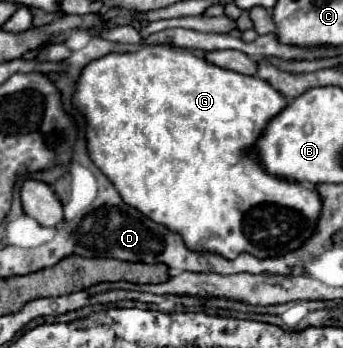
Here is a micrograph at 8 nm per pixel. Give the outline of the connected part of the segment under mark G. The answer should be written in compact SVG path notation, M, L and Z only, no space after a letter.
M154 44L154 46L142 46L134 52L112 52L102 58L92 60L82 68L80 78L74 84L74 96L72 96L74 108L82 112L86 118L86 144L88 144L88 154L92 162L110 178L110 182L116 186L120 192L122 200L148 218L152 218L158 224L168 226L172 232L182 234L186 246L190 250L198 252L218 252L224 258L236 258L240 252L250 252L258 258L268 258L268 256L280 256L290 250L296 250L302 246L302 242L310 236L310 232L316 228L320 210L322 210L322 198L312 186L298 184L298 182L288 182L276 176L270 176L264 172L260 166L258 158L250 152L252 144L256 144L258 136L262 134L262 128L266 128L266 120L270 116L276 116L284 106L286 100L276 92L266 80L260 80L258 76L244 76L234 70L226 70L220 66L210 64L202 54L188 52L188 50L176 50L172 44Z

